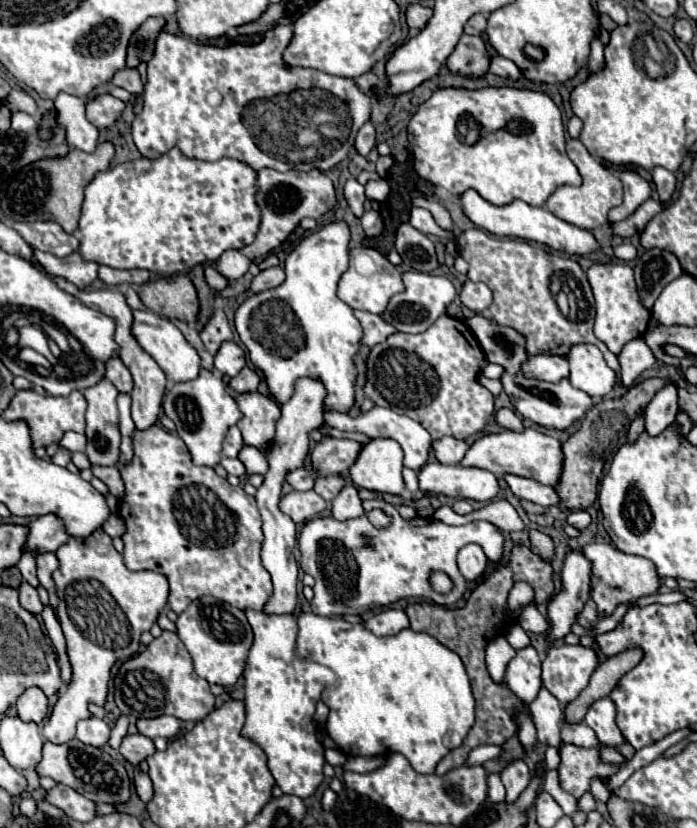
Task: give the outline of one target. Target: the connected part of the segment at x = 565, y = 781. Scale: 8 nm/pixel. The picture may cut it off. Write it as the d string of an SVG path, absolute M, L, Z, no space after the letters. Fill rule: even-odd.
M561 745L559 747L561 763L559 763L559 783L571 793L575 799L581 799L589 793L591 779L607 781L613 773L617 773L623 765L613 765L601 761L599 747L577 747L577 745Z

